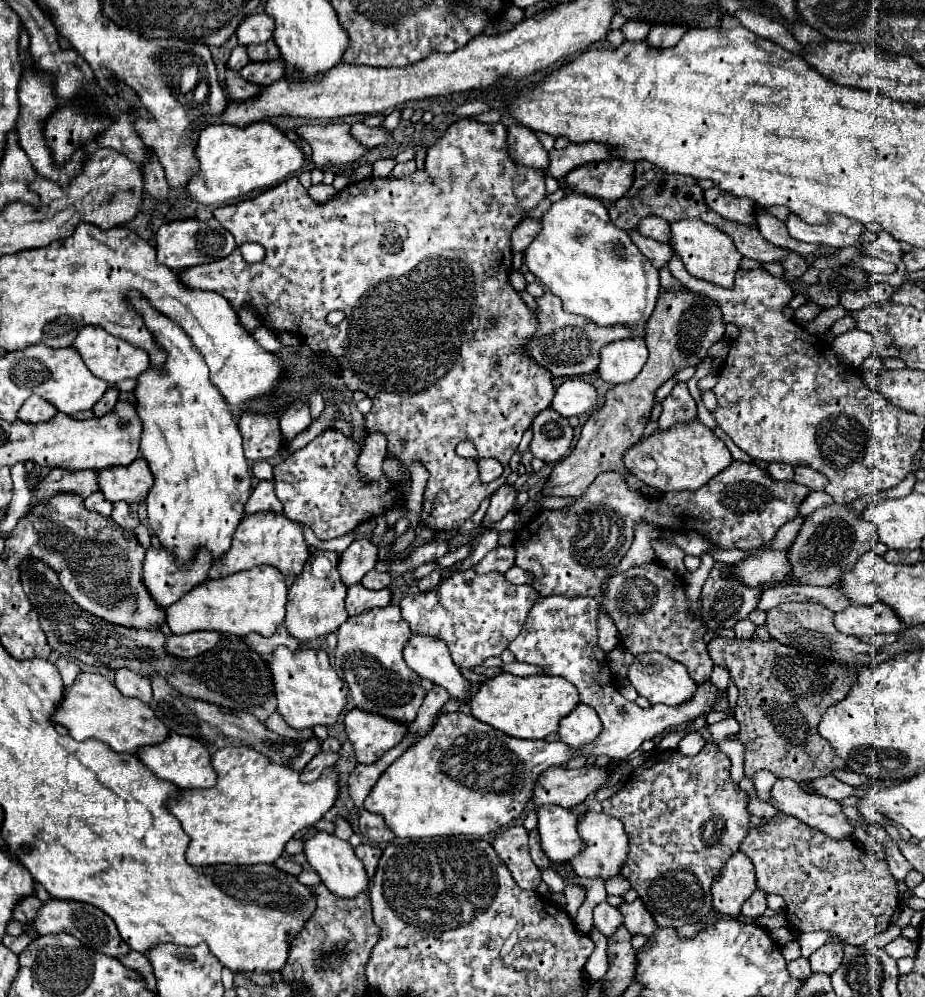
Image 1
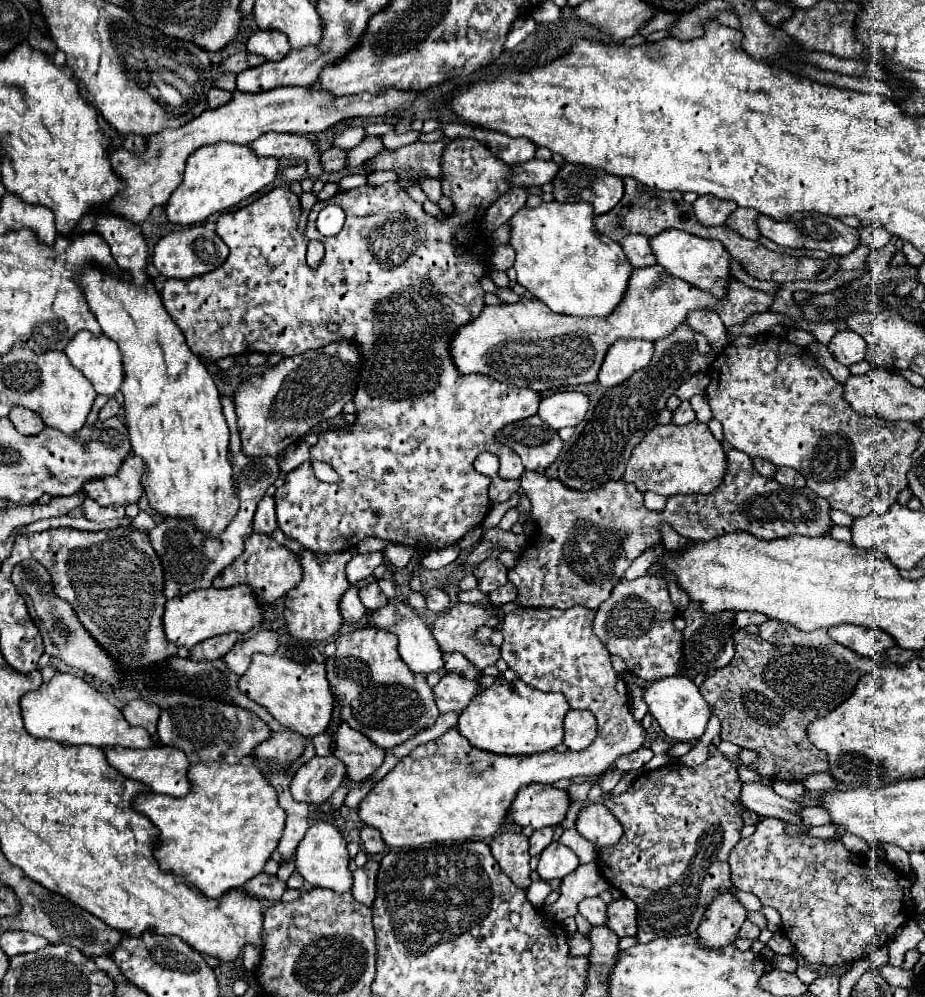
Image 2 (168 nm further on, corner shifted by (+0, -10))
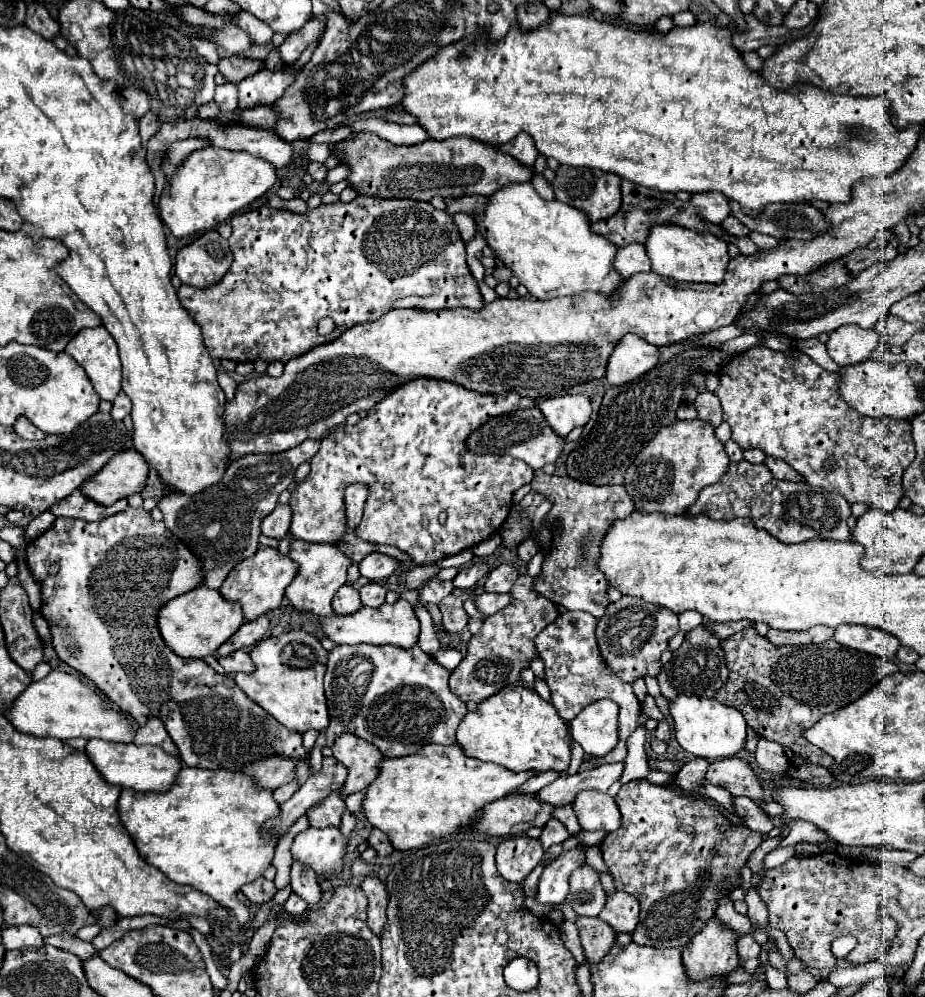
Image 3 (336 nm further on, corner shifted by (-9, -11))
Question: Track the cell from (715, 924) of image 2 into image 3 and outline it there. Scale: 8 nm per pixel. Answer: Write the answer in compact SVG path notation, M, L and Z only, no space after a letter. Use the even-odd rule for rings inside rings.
M712 917L682 951L682 961L690 979L706 979L710 975L734 971L740 965L736 943L738 935Z

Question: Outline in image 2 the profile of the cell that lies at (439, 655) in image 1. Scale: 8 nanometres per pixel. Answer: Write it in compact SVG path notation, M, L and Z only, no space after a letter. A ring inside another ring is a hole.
M389 602L385 606L381 606L379 610L367 612L365 620L363 620L365 628L377 628L377 630L387 630L391 634L397 636L399 640L399 656L403 658L403 662L413 670L413 672L423 672L429 674L433 670L443 668L443 658L439 652L439 646L431 634L431 630L427 628L427 624L419 618L419 614L413 612L413 608L405 602Z

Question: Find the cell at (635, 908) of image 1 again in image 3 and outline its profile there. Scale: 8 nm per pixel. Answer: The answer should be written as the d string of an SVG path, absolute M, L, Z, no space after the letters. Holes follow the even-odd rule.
M616 891L614 895L608 895L606 907L598 917L610 923L616 933L634 933L638 925L638 915L640 915L638 899L634 899L634 895Z

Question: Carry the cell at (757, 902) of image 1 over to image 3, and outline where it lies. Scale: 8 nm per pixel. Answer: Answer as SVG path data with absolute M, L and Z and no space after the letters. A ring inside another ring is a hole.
M746 933L746 935L742 935L742 939L738 939L738 951L740 951L740 953L738 953L740 959L744 961L744 959L748 959L748 957L760 955L762 947L760 947L760 943L754 939L752 933Z

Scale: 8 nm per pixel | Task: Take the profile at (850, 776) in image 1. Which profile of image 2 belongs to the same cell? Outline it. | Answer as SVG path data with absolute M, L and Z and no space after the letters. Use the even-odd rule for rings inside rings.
M817 772L817 774L809 774L809 778L805 778L801 782L807 790L811 792L825 792L837 786L837 782L827 774L827 772Z

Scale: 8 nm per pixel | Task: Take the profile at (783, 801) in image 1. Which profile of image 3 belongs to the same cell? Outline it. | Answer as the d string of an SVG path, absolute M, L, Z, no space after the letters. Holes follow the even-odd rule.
M730 757L730 759L712 761L706 773L706 779L714 785L726 787L736 797L744 795L744 797L750 797L752 801L764 799L764 789L760 785L760 779L754 775L752 767L744 759Z

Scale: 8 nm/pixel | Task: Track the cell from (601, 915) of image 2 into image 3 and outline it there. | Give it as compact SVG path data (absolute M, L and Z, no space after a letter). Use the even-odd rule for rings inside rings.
M582 865L580 871L574 871L566 899L578 915L598 917L598 911L602 911L606 905L606 893L600 885L598 871L590 865Z

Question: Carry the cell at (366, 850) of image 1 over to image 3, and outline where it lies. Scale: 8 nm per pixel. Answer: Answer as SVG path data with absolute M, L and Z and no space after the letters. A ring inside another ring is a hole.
M364 877L360 887L368 897L368 927L376 935L380 935L386 923L386 905L388 905L386 887L378 877Z

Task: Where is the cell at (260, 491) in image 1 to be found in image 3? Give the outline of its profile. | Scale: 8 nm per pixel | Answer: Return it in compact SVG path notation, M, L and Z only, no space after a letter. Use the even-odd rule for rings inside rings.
M276 505L276 509L262 521L262 533L268 537L276 537L282 539L288 529L290 529L290 519L292 519L292 511L290 505Z

